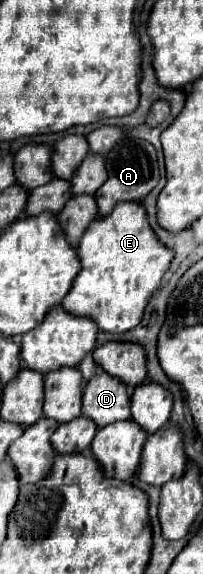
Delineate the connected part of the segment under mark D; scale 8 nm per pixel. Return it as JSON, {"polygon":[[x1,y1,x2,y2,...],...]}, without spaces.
{"polygon":[[106,371,94,375,82,397,82,413,96,421,96,425,106,427,110,423,130,419,130,393,126,383,106,375]]}

